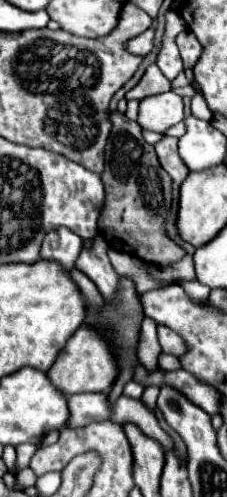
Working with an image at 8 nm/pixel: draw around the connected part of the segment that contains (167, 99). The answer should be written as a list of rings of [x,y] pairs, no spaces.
[[[174,92],[144,98],[140,102],[140,110],[138,110],[138,118],[136,118],[136,122],[140,124],[142,130],[152,130],[158,134],[164,134],[170,126],[174,126],[182,120],[184,120],[182,98]]]

